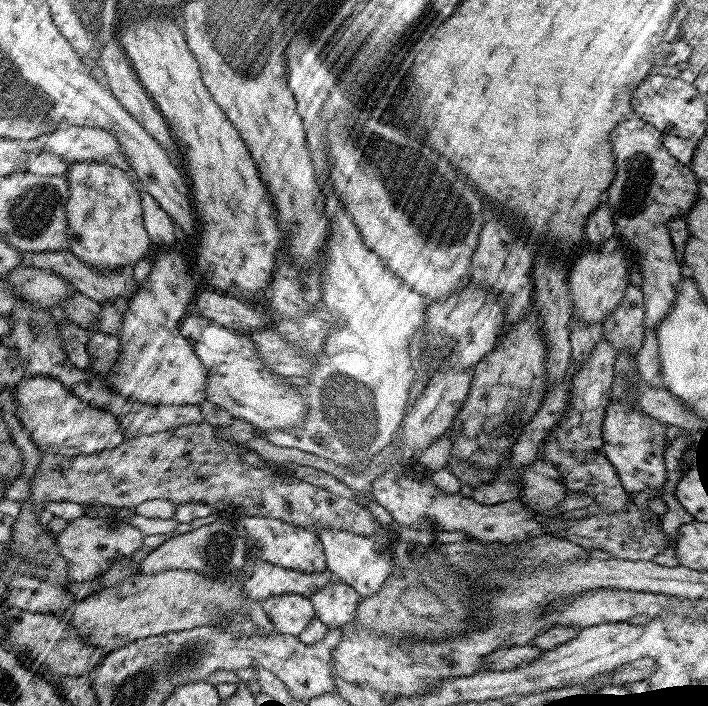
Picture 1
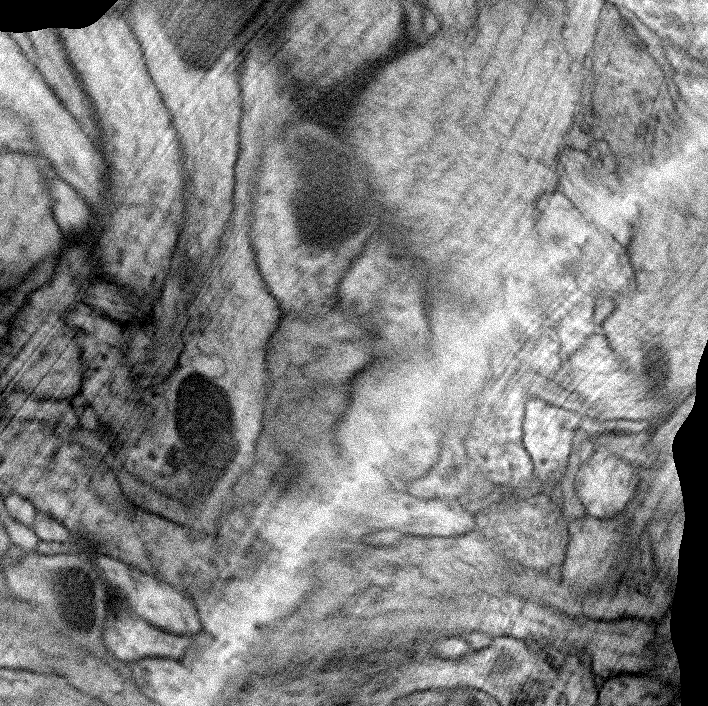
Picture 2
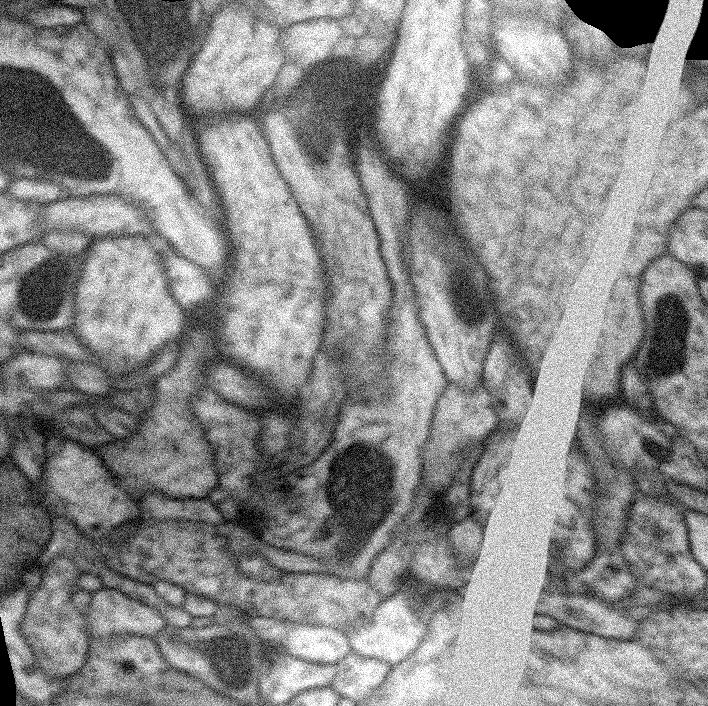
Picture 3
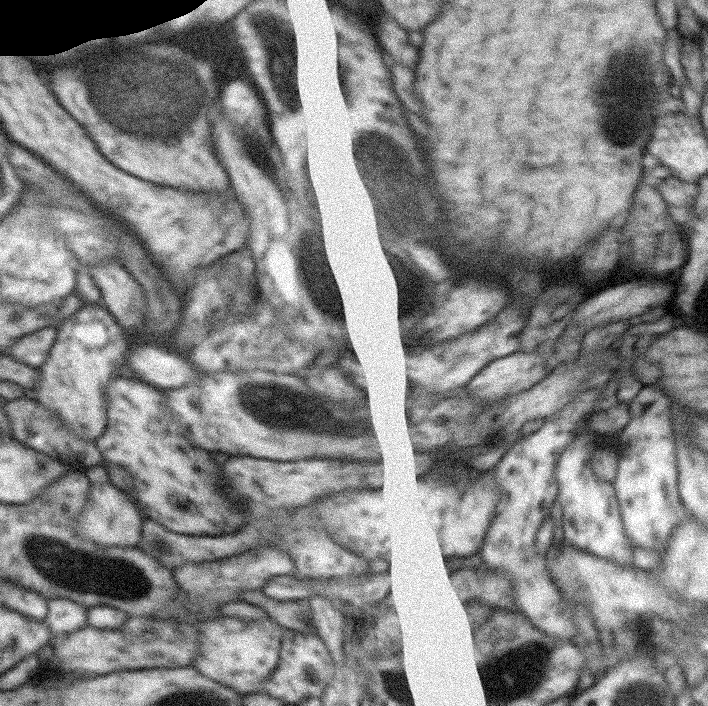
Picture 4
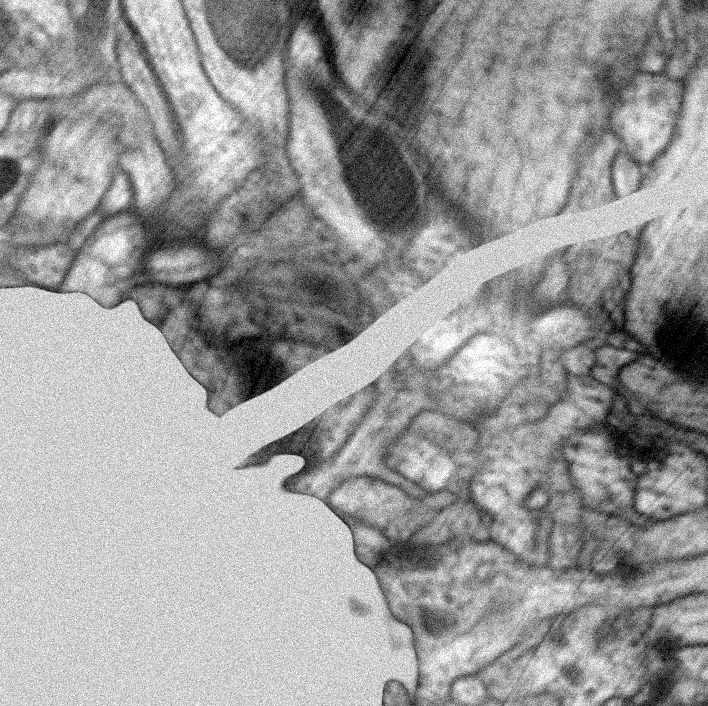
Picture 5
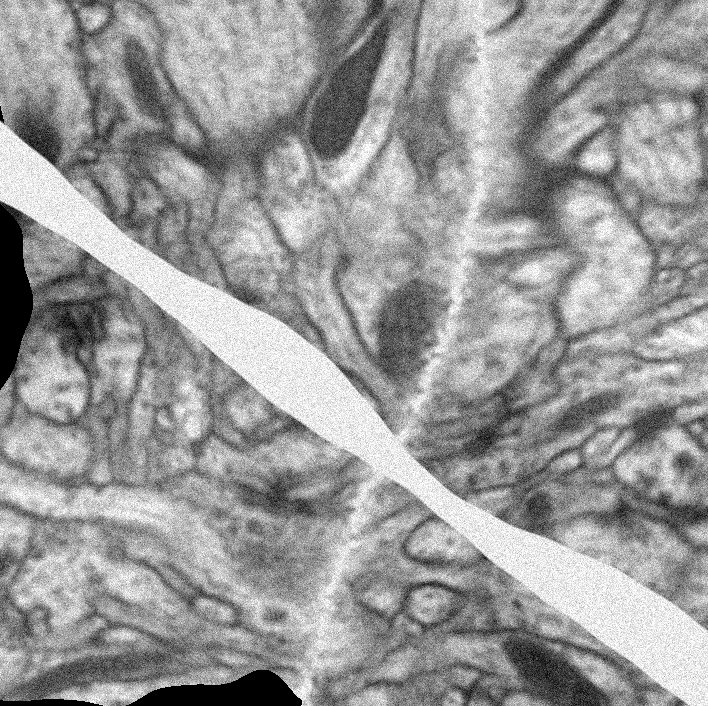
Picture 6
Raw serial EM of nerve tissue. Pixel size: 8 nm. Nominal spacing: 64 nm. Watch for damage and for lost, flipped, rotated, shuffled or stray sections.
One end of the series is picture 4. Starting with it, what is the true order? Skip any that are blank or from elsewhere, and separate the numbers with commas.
4, 5, 6, 1, 2, 3

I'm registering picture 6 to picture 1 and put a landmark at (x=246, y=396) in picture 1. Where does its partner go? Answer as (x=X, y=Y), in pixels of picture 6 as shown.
(x=512, y=345)

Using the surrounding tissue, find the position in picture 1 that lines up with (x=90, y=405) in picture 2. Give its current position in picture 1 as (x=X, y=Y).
(x=221, y=406)

